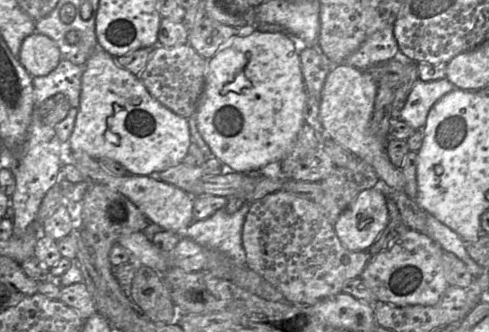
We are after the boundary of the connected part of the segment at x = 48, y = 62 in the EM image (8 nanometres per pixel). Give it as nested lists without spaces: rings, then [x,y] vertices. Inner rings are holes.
[[[37,31],[24,39],[18,56],[18,60],[32,77],[48,75],[61,59],[57,43]]]

